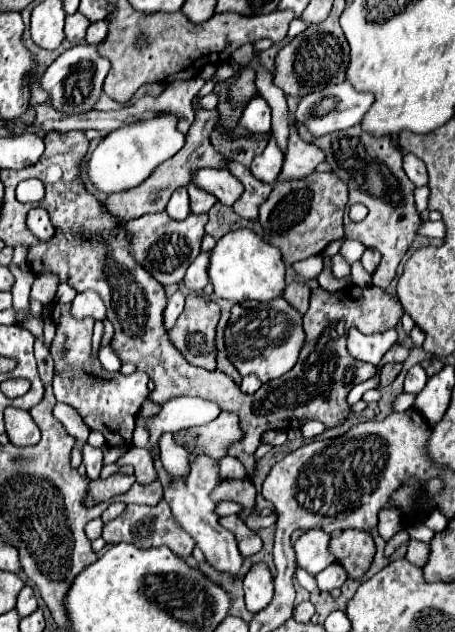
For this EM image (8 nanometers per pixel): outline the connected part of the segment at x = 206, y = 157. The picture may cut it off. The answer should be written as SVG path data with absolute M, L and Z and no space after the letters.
M199 109L195 111L195 121L185 137L185 145L179 153L175 153L169 161L163 161L151 175L147 181L143 181L139 187L133 187L133 189L127 189L127 191L121 191L121 193L113 193L105 203L109 207L109 211L115 215L115 217L123 217L123 219L137 219L141 215L147 215L147 213L159 213L159 211L165 211L167 207L167 201L171 197L171 193L179 187L185 187L189 185L189 181L193 179L195 171L203 169L203 167L211 167L211 169L227 169L227 159L217 153L211 143L209 143L209 133L213 131L213 125L217 121L217 111L205 111L205 109Z

